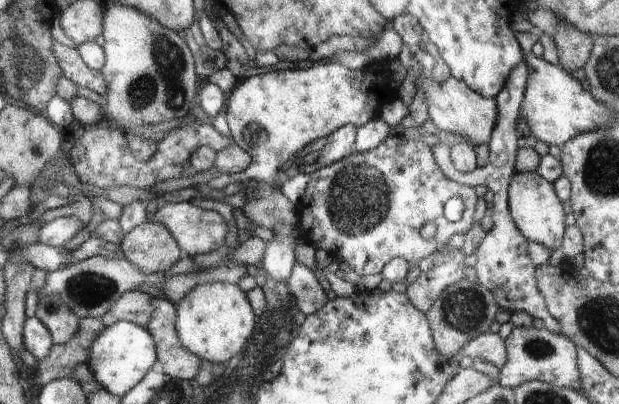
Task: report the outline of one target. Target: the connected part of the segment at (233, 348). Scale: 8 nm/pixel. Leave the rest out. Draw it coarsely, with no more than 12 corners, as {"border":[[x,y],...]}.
{"border":[[236,284],[195,286],[178,304],[179,340],[226,364],[254,332]]}

